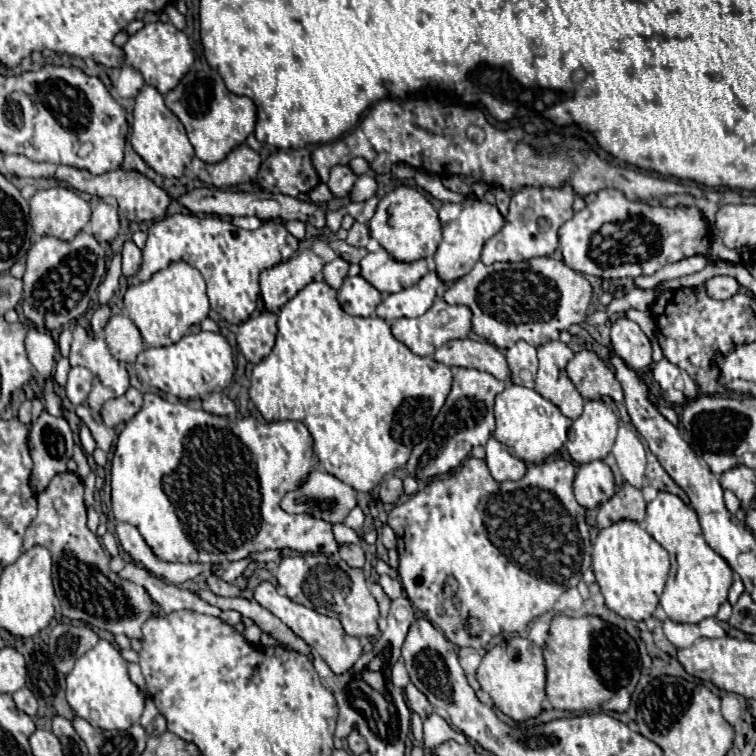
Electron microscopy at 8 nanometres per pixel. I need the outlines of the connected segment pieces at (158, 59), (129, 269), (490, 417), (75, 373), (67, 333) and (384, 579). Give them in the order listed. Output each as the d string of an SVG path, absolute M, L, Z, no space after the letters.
M172 22L146 24L134 36L130 36L130 40L122 46L122 50L126 64L134 66L144 76L144 82L158 88L158 92L162 94L168 94L194 64L194 52L186 34L180 32Z
M132 240L124 242L124 248L122 248L122 274L126 278L132 278L138 272L140 264L142 264L142 250Z
M452 368L452 372L452 392L448 394L444 408L434 420L430 436L412 450L412 458L406 464L406 470L412 478L430 480L434 476L448 474L452 468L468 458L474 446L486 446L488 438L494 432L494 398L506 388L506 382L476 368Z
M72 368L68 374L68 382L66 382L66 396L74 406L80 406L86 402L90 388L92 388L92 374L86 368Z
M64 329L57 340L59 352L63 357L68 357L70 352L71 341L72 341L71 330Z
M384 574L384 576L380 576L380 584L382 584L382 588L384 588L384 592L394 600L394 598L398 598L404 590L402 590L402 586L400 586L400 582L396 580L396 578L390 578L388 574Z

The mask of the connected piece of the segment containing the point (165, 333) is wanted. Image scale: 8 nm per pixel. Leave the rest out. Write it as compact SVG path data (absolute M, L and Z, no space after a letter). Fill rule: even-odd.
M172 262L168 268L156 272L148 282L140 282L138 286L130 286L126 290L124 312L138 326L148 346L172 346L190 332L190 326L200 324L204 318L208 318L210 304L204 278L190 264Z

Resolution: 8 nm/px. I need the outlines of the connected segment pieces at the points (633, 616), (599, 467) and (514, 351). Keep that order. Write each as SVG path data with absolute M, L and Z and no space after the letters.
M620 520L600 530L592 550L592 570L606 606L612 612L630 620L648 620L664 592L670 560L668 552L664 552L638 522Z
M596 460L592 464L578 466L574 478L574 496L584 508L596 508L596 504L608 502L616 494L614 474L606 462Z
M516 342L512 348L506 350L506 360L510 366L510 382L522 384L522 386L534 386L536 370L538 370L538 358L536 348L532 348L526 342Z

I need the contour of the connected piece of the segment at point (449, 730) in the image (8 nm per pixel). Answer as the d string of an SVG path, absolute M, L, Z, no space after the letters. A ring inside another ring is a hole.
M432 714L424 720L424 746L434 750L440 744L448 740L462 740L462 732L454 730L446 720L442 720L438 714Z

